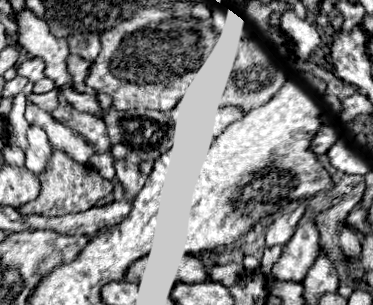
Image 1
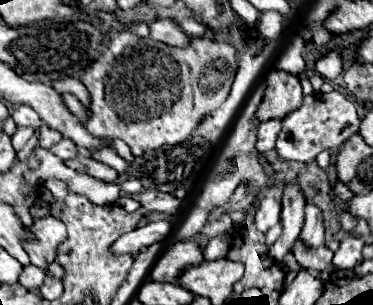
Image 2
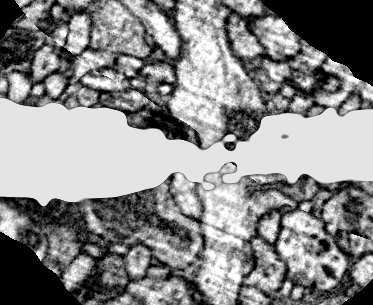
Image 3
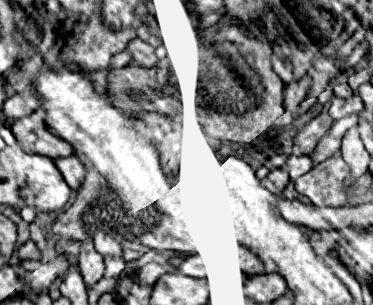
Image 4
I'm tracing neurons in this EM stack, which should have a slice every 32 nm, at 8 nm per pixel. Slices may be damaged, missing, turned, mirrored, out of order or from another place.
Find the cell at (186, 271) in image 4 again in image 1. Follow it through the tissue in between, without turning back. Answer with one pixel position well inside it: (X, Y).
(187, 269)

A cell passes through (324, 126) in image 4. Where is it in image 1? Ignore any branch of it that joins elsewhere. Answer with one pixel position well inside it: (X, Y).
(90, 127)

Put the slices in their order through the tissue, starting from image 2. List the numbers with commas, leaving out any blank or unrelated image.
2, 1, 3, 4

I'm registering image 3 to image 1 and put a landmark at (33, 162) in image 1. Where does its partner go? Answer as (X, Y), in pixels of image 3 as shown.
(76, 23)

